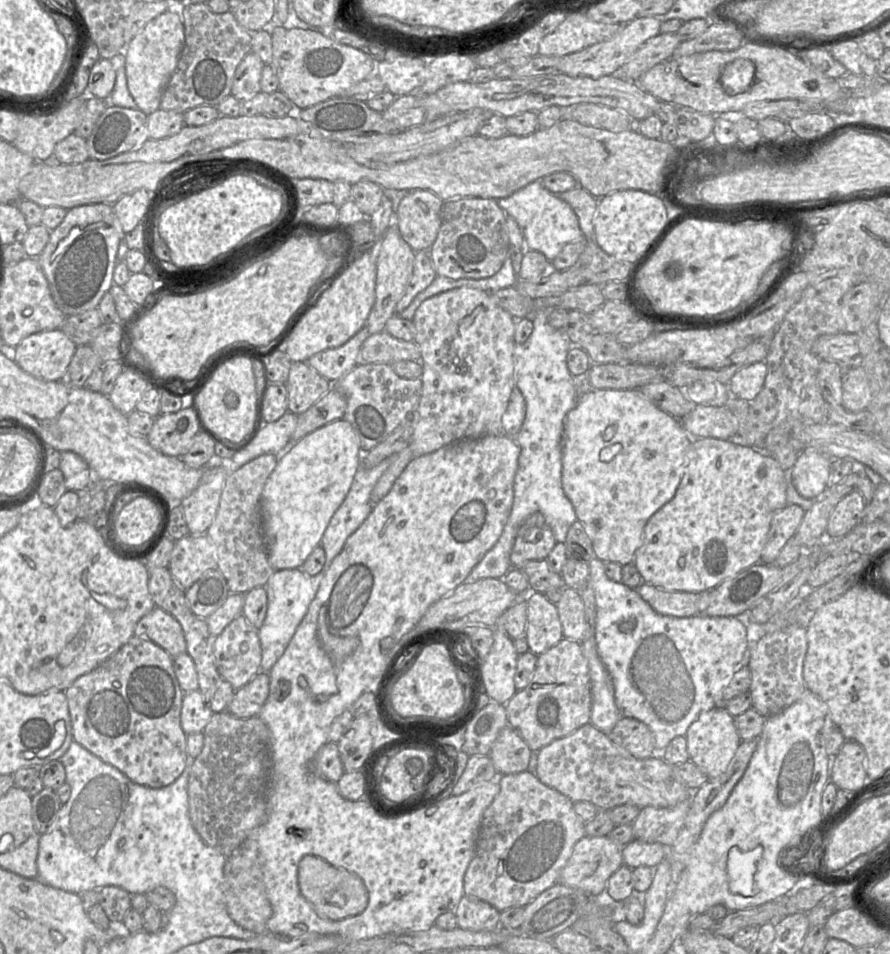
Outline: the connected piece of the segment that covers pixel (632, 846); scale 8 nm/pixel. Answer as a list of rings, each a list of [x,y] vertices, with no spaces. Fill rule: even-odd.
[[[634,839],[622,848],[623,865],[631,869],[639,866],[656,868],[665,859],[666,848],[670,847]]]

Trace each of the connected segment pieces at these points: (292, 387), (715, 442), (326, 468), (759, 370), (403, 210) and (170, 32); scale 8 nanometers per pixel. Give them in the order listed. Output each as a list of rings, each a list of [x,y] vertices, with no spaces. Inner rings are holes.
[[[292,362],[286,388],[288,411],[300,415],[308,410],[332,387],[332,382],[321,376],[307,362]]]
[[[695,438],[698,439],[694,440],[687,450],[686,465],[674,497],[648,519],[642,535],[642,544],[637,549],[633,560],[644,583],[667,591],[702,592],[711,590],[746,568],[759,563],[761,561],[761,554],[767,539],[771,520],[779,510],[787,505],[786,489],[788,486],[789,472],[784,471],[772,455],[760,454],[750,446],[733,442],[730,439]]]
[[[345,419],[335,420],[331,423],[328,423],[310,434],[306,435],[296,443],[291,443],[290,446],[282,452],[278,457],[278,462],[273,472],[267,479],[261,497],[261,516],[263,522],[263,537],[265,540],[265,545],[267,549],[268,559],[270,565],[274,570],[281,569],[295,569],[301,568],[308,558],[308,556],[312,553],[312,551],[321,544],[321,540],[323,534],[332,518],[336,510],[344,501],[347,496],[350,487],[352,485],[354,476],[361,464],[362,451],[360,449],[360,440],[357,433],[354,431],[351,424]]]
[[[755,362],[737,370],[728,385],[738,398],[753,401],[763,388],[766,375],[766,363]]]
[[[415,190],[401,200],[393,225],[416,253],[429,250],[441,226],[444,201],[430,190]]]
[[[167,10],[149,21],[127,44],[124,50],[128,90],[139,110],[147,116],[160,109],[163,92],[174,73],[185,42],[182,17],[175,10]]]

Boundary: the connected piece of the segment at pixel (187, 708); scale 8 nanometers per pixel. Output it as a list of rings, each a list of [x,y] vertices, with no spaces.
[[[199,689],[185,693],[180,714],[183,731],[186,735],[203,732],[213,713]]]

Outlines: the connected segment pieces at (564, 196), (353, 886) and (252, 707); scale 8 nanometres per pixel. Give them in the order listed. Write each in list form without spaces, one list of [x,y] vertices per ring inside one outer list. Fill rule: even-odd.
[[[580,186],[572,190],[558,194],[559,198],[568,203],[575,212],[579,227],[583,234],[583,240],[593,239],[593,219],[597,210],[598,201],[588,191]]]
[[[313,855],[304,856],[298,865],[298,883],[301,894],[316,909],[316,911],[330,920],[341,920],[362,913],[368,905],[368,891],[362,879],[355,873],[344,868],[335,868],[322,858]],[[334,890],[342,890],[345,904],[342,906],[328,903],[326,894]]]
[[[260,671],[246,685],[237,689],[226,711],[238,718],[259,715],[269,695],[269,674]]]

